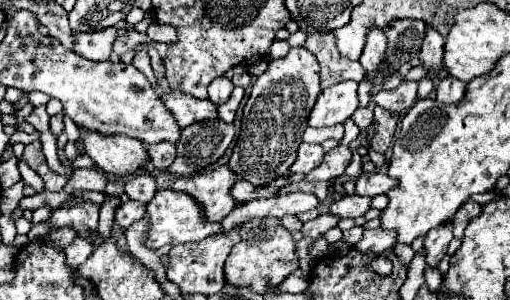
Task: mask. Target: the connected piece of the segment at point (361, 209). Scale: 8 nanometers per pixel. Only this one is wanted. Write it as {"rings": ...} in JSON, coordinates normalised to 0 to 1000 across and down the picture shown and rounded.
{"rings":[[[675,653],[663,673],[651,673],[647,687],[647,713],[663,713],[671,727],[702,727],[714,720],[729,687],[725,687],[729,660],[722,653]]]}

